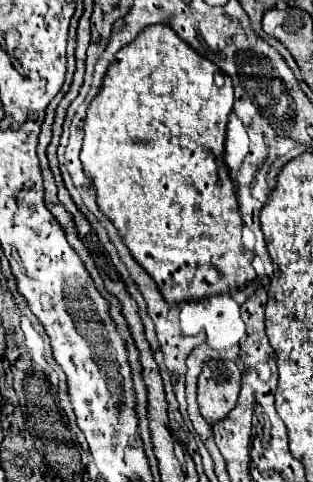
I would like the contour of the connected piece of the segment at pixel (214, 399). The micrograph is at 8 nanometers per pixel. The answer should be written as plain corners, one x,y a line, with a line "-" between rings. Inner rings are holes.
210,360
198,376
198,408
204,420
214,426
236,406
240,392
240,370
232,362

